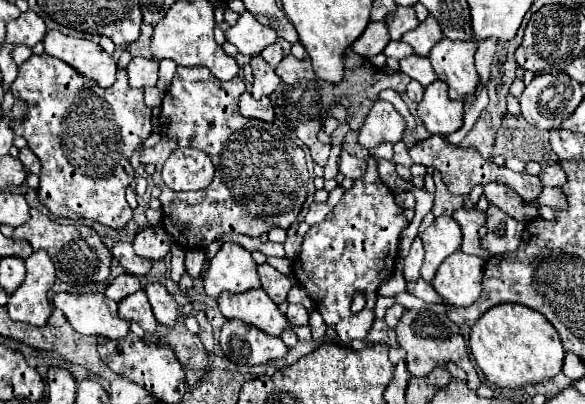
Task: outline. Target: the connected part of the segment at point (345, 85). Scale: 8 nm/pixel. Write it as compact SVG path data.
M346 48L344 52L344 78L338 84L332 82L324 82L320 78L316 78L310 58L304 60L296 60L294 56L286 56L278 66L276 66L276 74L282 78L282 84L272 96L272 104L276 110L276 118L286 122L290 126L290 130L310 148L310 154L314 158L316 164L324 166L328 162L328 154L330 154L330 144L324 144L318 140L318 132L320 132L320 114L324 108L332 106L332 104L342 104L346 108L362 108L360 114L366 116L370 106L376 102L378 92L384 88L392 88L396 92L404 92L410 78L406 74L394 74L394 76L386 76L382 70L374 68L370 64L370 60L354 54L350 48Z

